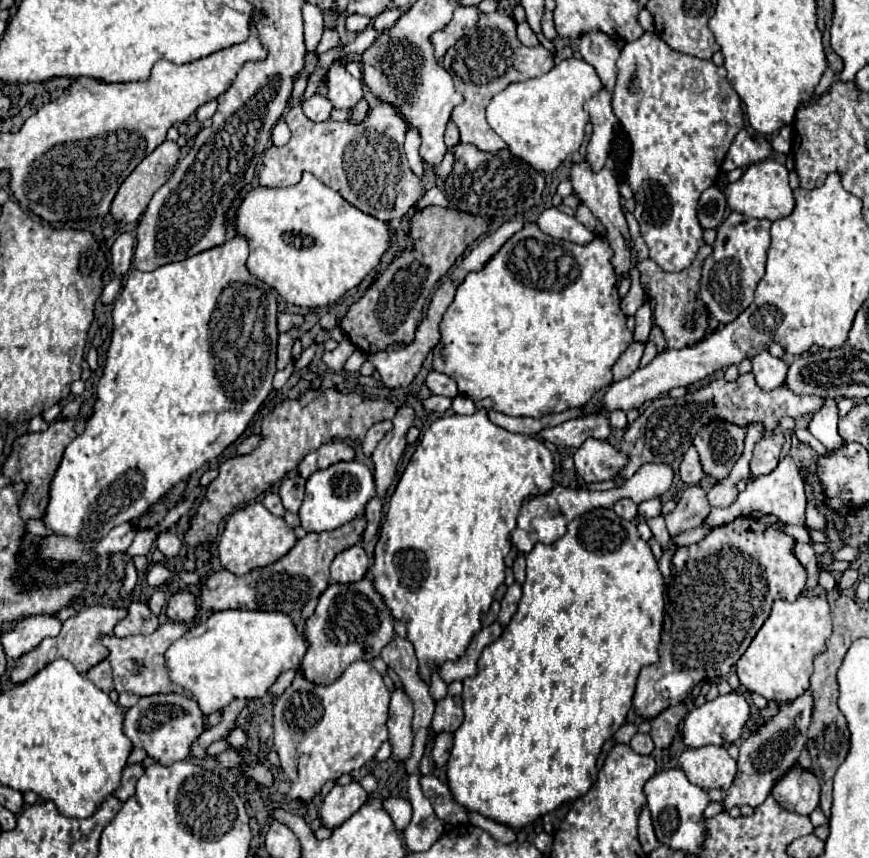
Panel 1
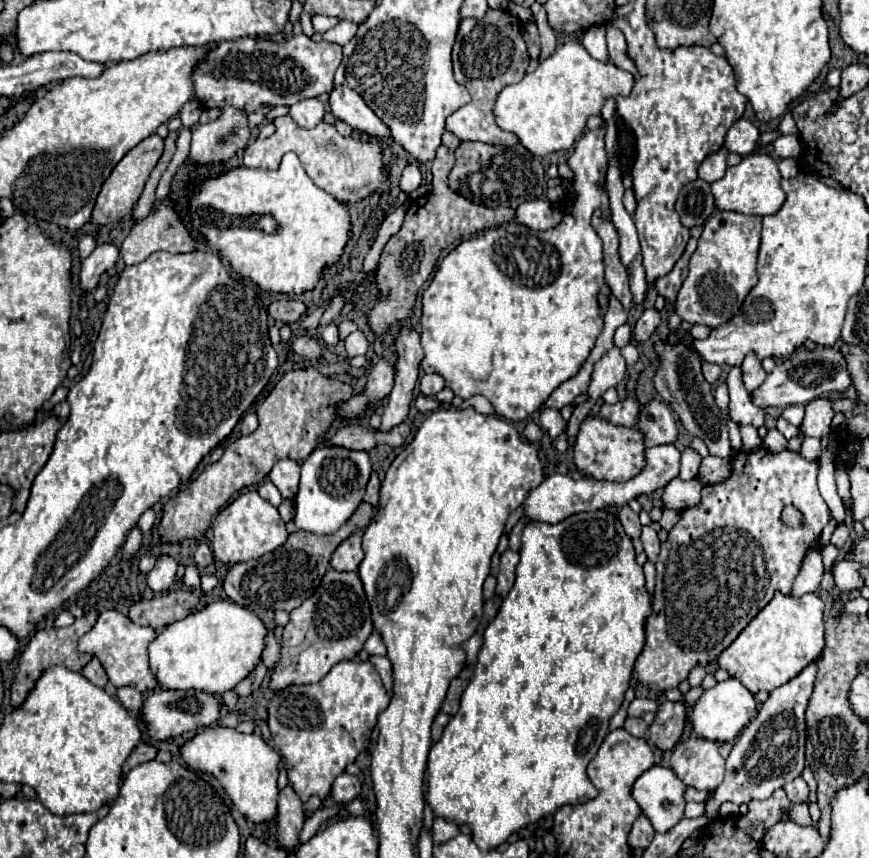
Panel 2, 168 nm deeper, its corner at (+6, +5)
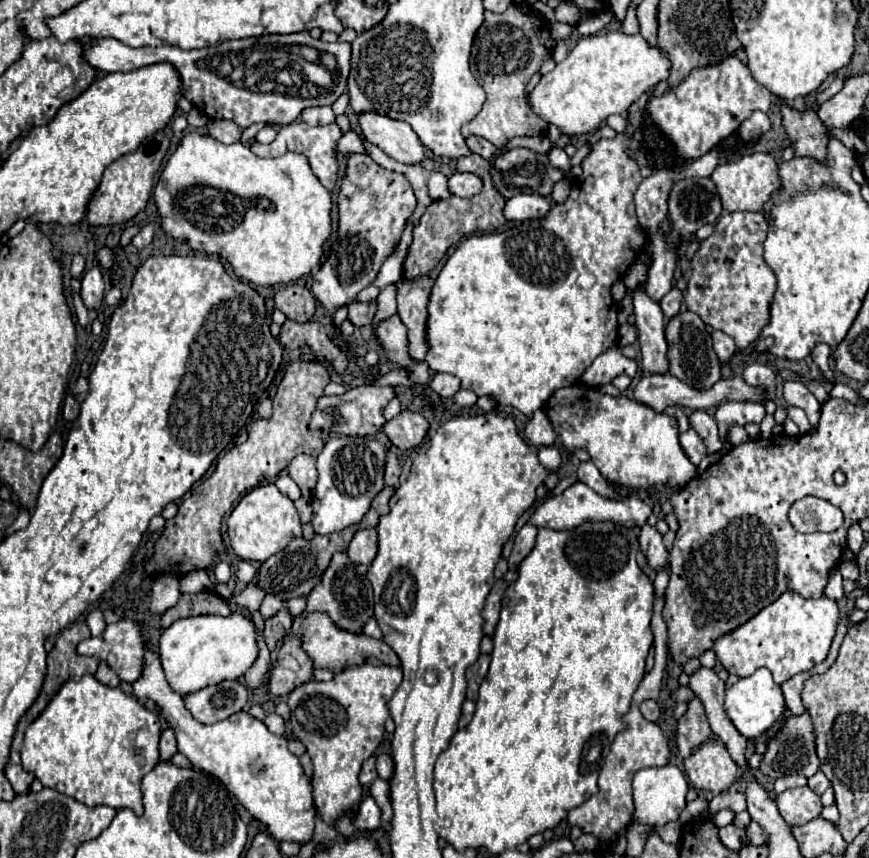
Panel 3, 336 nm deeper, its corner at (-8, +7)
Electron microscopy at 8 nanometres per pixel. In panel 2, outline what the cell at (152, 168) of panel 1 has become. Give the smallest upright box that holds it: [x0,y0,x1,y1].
[91,133,163,225]

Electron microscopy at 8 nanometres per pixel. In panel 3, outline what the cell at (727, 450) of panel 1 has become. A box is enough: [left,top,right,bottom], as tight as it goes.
[665,311,721,389]

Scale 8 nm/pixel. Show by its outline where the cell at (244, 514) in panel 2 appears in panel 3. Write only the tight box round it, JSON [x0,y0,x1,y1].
[227,483,301,561]

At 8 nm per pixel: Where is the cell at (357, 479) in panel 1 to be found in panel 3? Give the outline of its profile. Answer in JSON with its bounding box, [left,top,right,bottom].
[311,437,385,535]

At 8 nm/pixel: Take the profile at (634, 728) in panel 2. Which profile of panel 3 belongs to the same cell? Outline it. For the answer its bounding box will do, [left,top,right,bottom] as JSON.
[639,699,659,723]

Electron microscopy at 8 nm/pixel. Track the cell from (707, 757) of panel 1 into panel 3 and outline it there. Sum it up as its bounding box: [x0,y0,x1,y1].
[685,739,739,795]

